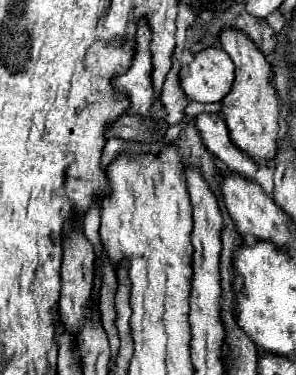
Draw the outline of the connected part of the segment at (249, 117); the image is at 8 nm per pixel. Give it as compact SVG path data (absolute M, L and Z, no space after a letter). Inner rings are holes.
M225 27L219 35L219 41L235 63L233 89L221 99L221 111L225 123L229 127L233 143L249 157L265 165L269 159L273 159L279 141L279 99L277 91L271 87L269 81L273 75L271 63L267 61L263 51L251 41L251 37L239 29Z

